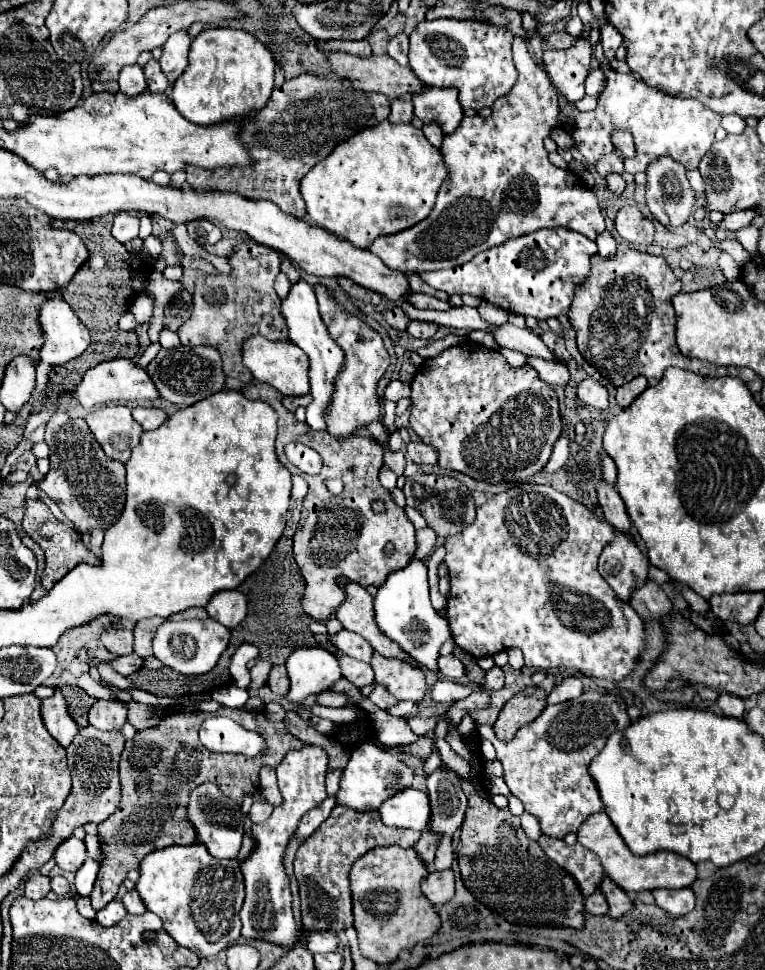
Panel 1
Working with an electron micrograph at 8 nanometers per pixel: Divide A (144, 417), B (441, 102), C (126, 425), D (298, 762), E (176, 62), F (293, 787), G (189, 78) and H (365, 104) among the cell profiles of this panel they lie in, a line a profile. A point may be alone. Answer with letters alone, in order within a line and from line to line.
A
B
C
D F
E
G
H

